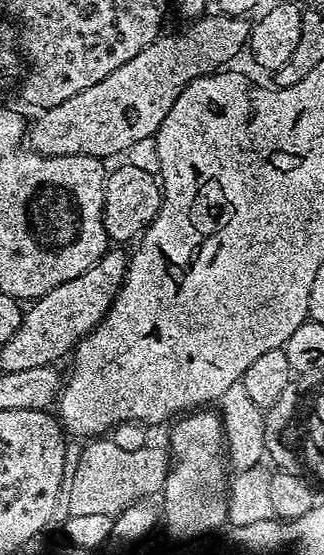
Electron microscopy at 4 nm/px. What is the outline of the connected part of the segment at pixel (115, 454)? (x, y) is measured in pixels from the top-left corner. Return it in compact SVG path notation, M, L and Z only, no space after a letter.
M95 438L82 447L72 482L69 500L70 516L116 517L136 503L148 499L163 488L170 468L166 447L146 444L135 452L125 452L107 438Z

